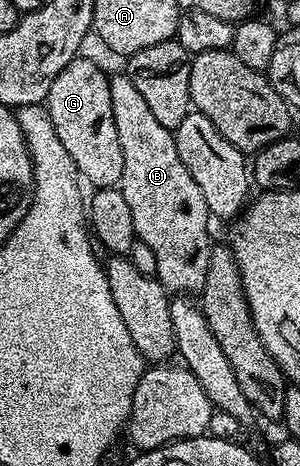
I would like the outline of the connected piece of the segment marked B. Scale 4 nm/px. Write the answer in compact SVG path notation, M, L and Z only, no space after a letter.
M122 75L110 77L109 98L113 101L117 138L123 151L123 173L118 187L123 189L125 203L133 214L135 235L153 250L157 258L155 276L168 293L202 293L213 247L211 232L207 229L209 213L205 198L197 182L193 182L193 174L185 170L181 154L177 154L174 131L157 122L145 98L133 86L130 75Z

